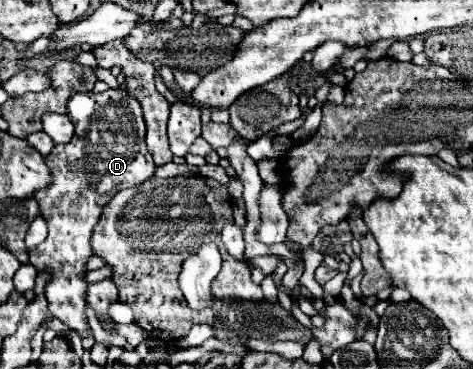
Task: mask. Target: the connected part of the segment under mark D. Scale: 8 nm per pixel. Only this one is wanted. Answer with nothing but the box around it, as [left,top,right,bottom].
[30,89,156,335]

